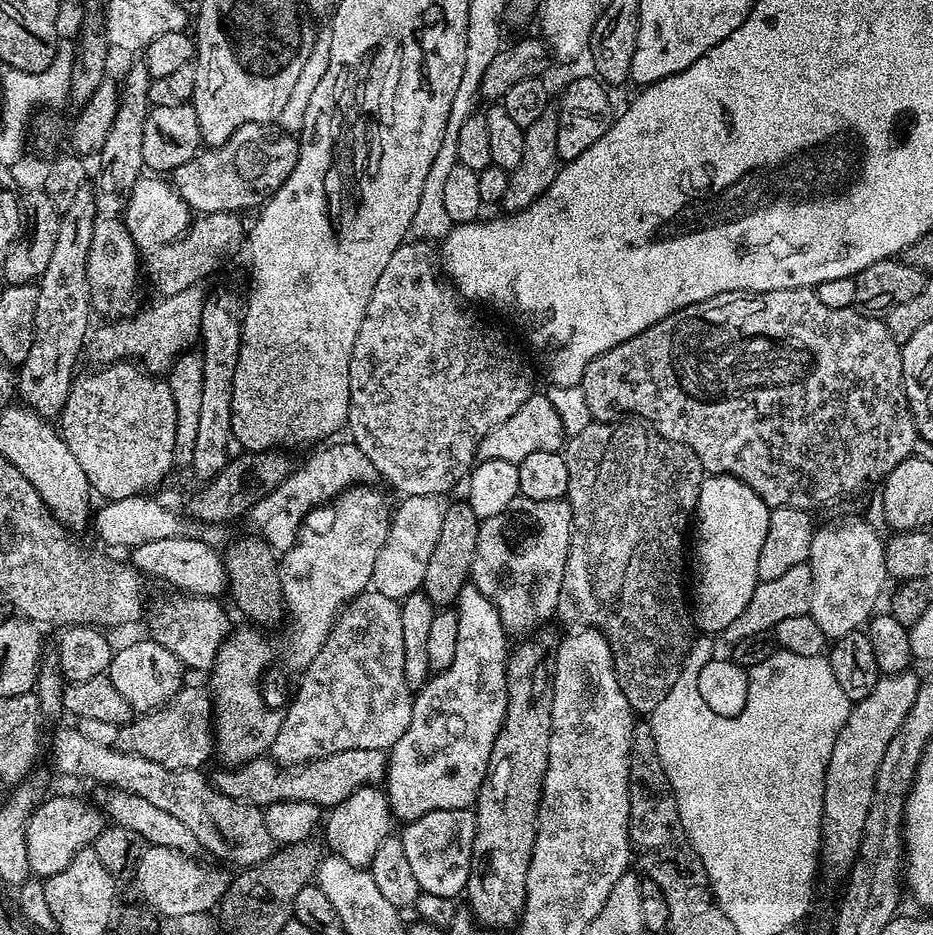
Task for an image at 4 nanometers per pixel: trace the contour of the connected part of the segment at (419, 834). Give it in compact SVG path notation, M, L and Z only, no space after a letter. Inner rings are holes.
M459 808L458 810L434 810L430 814L422 814L422 818L417 820L407 821L403 825L402 830L399 829L398 835L402 846L406 849L406 859L410 862L410 867L414 874L414 878L418 878L418 886L421 893L428 893L430 895L437 895L439 898L453 899L458 897L460 892L463 893L468 887L468 875L472 869L472 847L474 846L474 834L476 833L476 814L472 808Z

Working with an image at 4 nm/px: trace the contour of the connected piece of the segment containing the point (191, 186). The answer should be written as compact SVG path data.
M247 124L238 130L224 144L217 144L207 150L197 152L190 162L178 166L170 174L170 183L176 193L188 203L189 209L196 214L210 212L243 213L246 208L259 209L264 201L272 197L290 178L294 166L300 157L300 142L293 133L272 124Z

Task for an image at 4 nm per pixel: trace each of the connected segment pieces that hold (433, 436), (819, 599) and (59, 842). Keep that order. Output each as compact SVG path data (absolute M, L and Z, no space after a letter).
M405 242L390 254L390 262L386 262L386 270L382 270L382 278L374 282L374 290L370 294L370 302L366 306L366 318L362 318L362 326L358 326L358 338L354 338L354 350L350 358L350 406L348 407L347 431L352 431L351 443L358 446L366 458L370 458L376 467L377 475L388 484L393 484L400 491L401 497L414 494L434 494L442 496L451 493L456 483L463 481L471 473L478 460L480 443L494 426L506 422L526 398L534 394L532 376L524 365L524 360L508 345L508 340L496 328L491 328L480 316L475 316L470 309L464 308L466 301L447 279L442 278L442 268L438 263L438 252L428 242Z
M848 520L833 528L817 527L812 534L808 565L812 571L812 589L808 615L818 622L829 641L863 629L877 611L876 599L889 579L884 557L885 541L864 520Z
M52 796L40 801L26 826L26 854L30 858L30 873L36 878L47 878L66 870L70 858L78 850L91 846L106 827L106 817L95 803L79 800L76 796Z

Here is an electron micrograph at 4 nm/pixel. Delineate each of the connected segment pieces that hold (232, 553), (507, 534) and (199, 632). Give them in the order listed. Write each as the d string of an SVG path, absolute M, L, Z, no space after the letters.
M251 535L240 536L232 545L229 543L223 549L224 569L228 575L227 591L230 596L232 592L232 600L236 603L237 610L248 619L245 621L256 626L276 624L286 616L278 552L267 544L263 536Z
M519 495L502 514L481 520L470 580L494 602L509 637L527 637L539 629L539 624L557 615L571 532L572 514L567 499L535 500Z
M176 594L173 600L164 600L147 617L151 639L156 640L174 658L178 658L185 669L211 669L216 660L218 650L230 635L228 628L228 612L220 605L219 599L210 596L193 596L191 594Z

